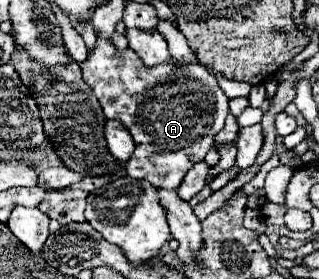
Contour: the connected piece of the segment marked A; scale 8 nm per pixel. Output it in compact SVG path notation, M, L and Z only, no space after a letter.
M96 44L88 58L80 64L84 82L94 90L96 98L102 104L104 116L110 120L118 120L134 138L136 150L126 164L126 174L132 178L144 178L152 186L162 190L178 190L178 184L198 160L202 160L212 146L214 134L218 134L228 116L228 98L218 86L216 78L202 66L180 66L176 60L170 64L158 64L148 68L138 60L132 48L116 50L114 44Z

